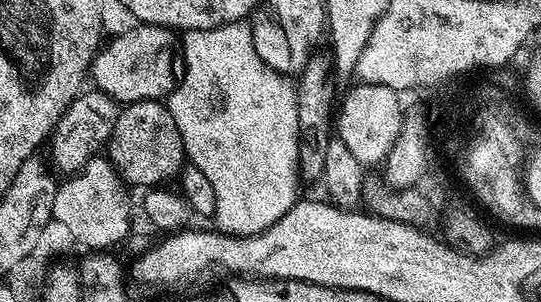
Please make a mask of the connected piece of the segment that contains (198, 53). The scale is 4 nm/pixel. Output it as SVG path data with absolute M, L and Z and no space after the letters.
M233 21L215 29L187 29L181 34L181 37L180 61L181 64L182 61L186 64L186 70L183 73L181 70L174 90L168 95L168 108L172 119L176 119L176 128L180 130L180 139L184 143L187 162L195 165L204 175L204 179L208 179L208 183L212 183L212 188L216 190L216 211L212 218L213 224L218 224L215 226L221 232L233 233L236 237L247 237L253 233L264 231L268 227L272 227L272 223L279 221L300 197L300 193L298 193L300 180L297 165L299 141L297 121L298 94L295 86L293 84L289 85L291 82L285 76L275 71L272 67L268 67L268 63L264 63L264 59L260 59L260 55L256 55L253 31L246 21Z

